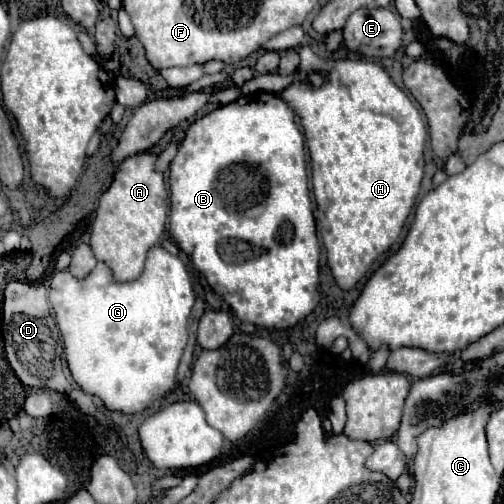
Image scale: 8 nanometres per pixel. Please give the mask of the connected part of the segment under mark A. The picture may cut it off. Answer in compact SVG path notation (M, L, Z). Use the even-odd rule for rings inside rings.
M145 150L127 156L117 164L111 186L103 192L97 208L97 216L91 230L91 248L97 260L109 264L115 272L115 280L135 280L143 272L145 256L153 248L163 232L167 220L167 188L163 172L155 170L159 154Z

